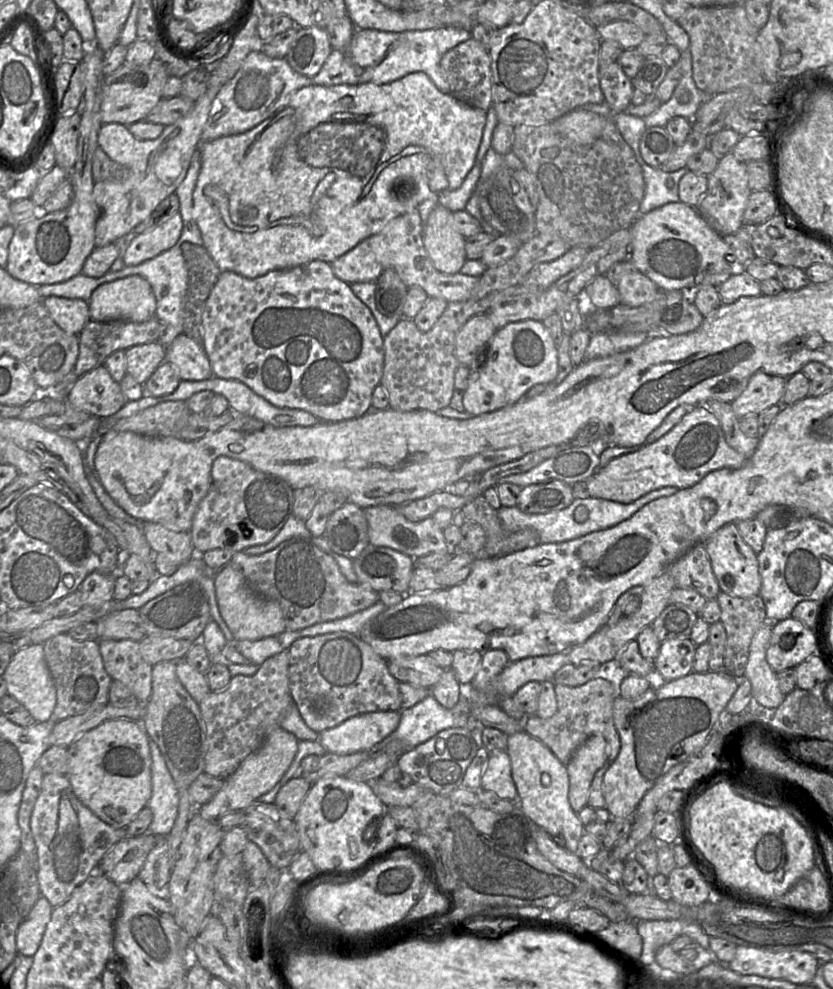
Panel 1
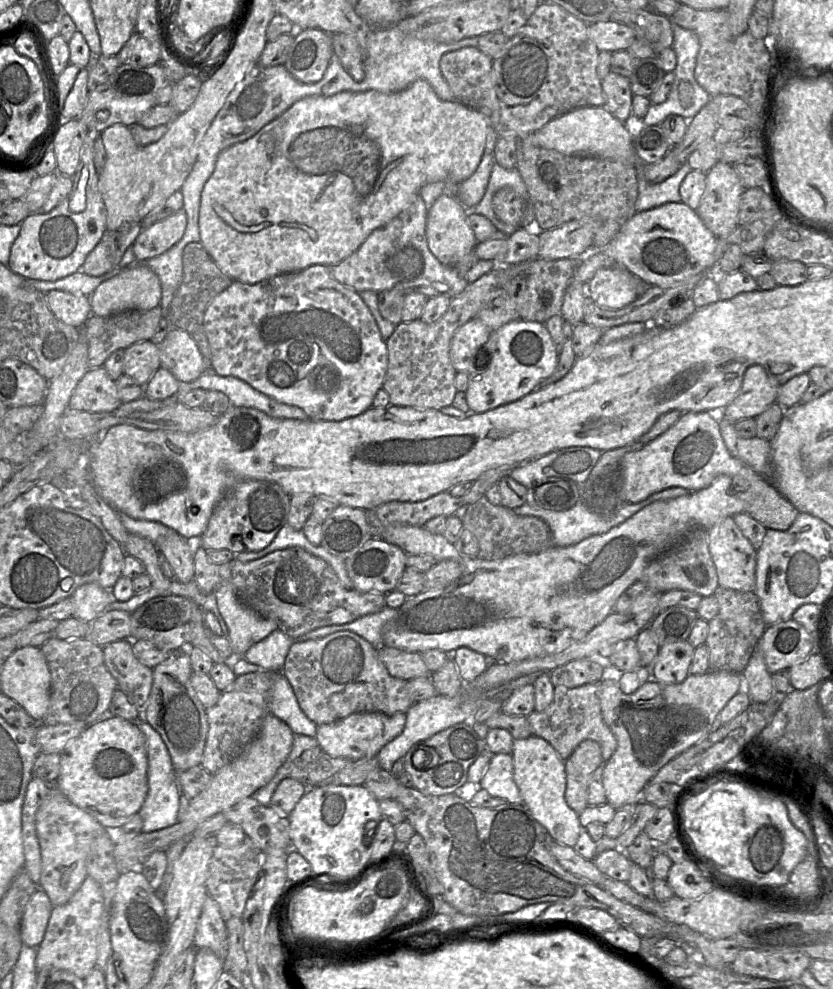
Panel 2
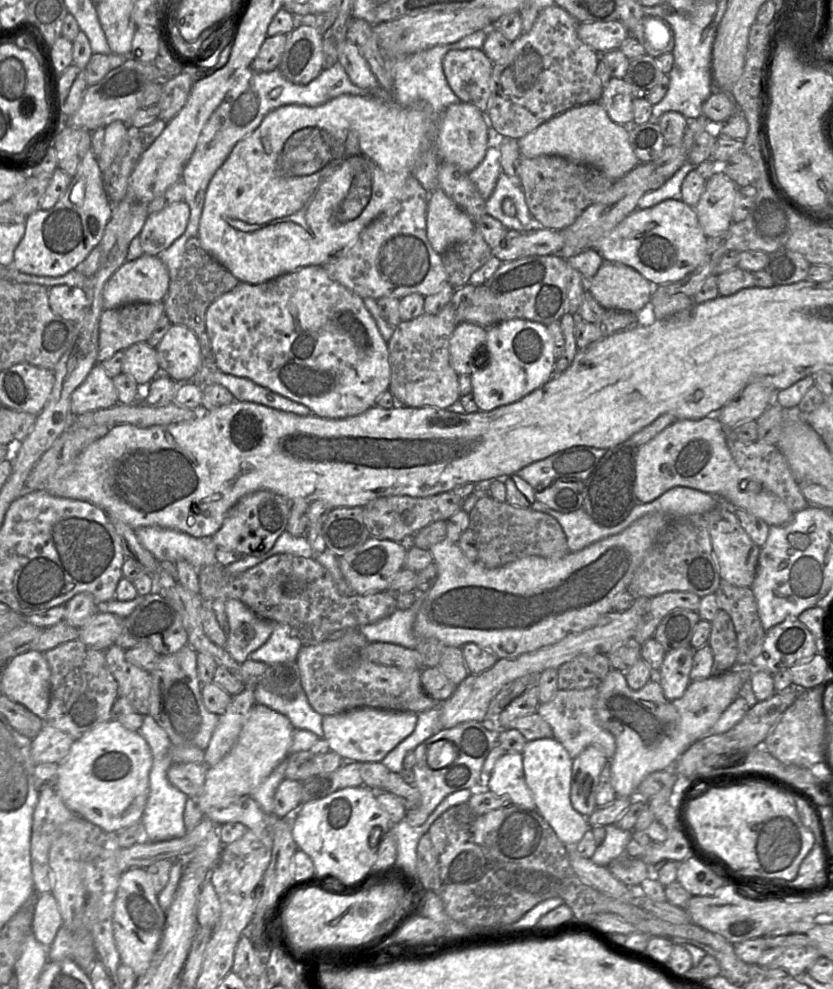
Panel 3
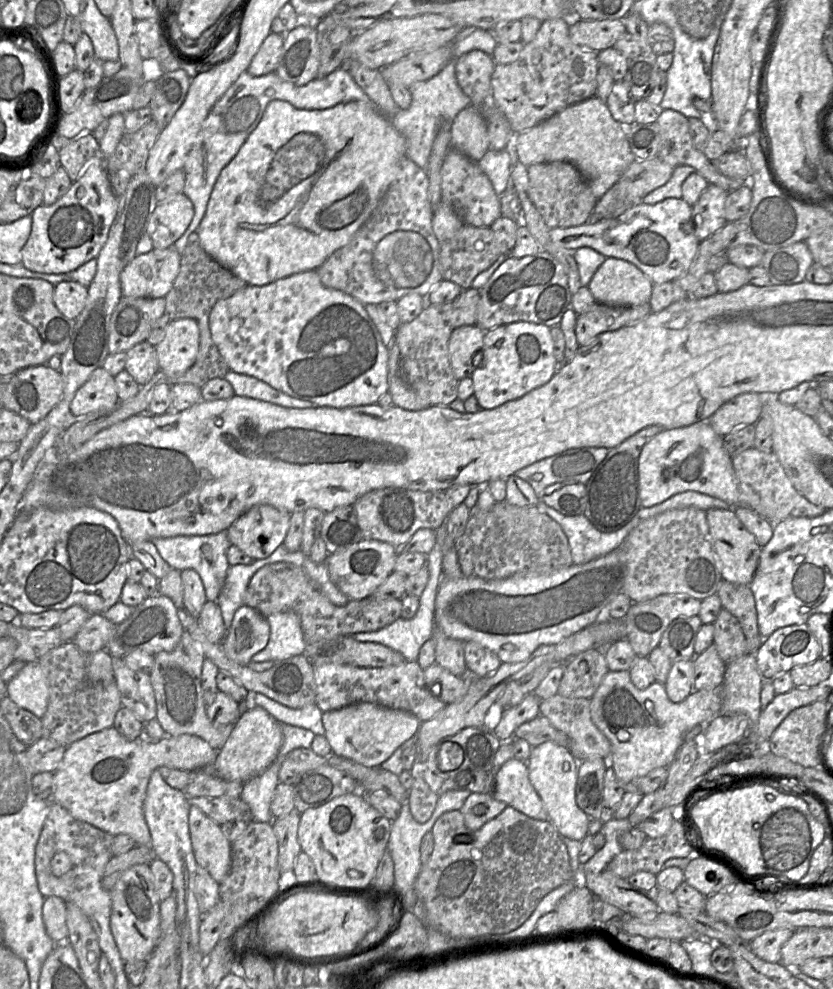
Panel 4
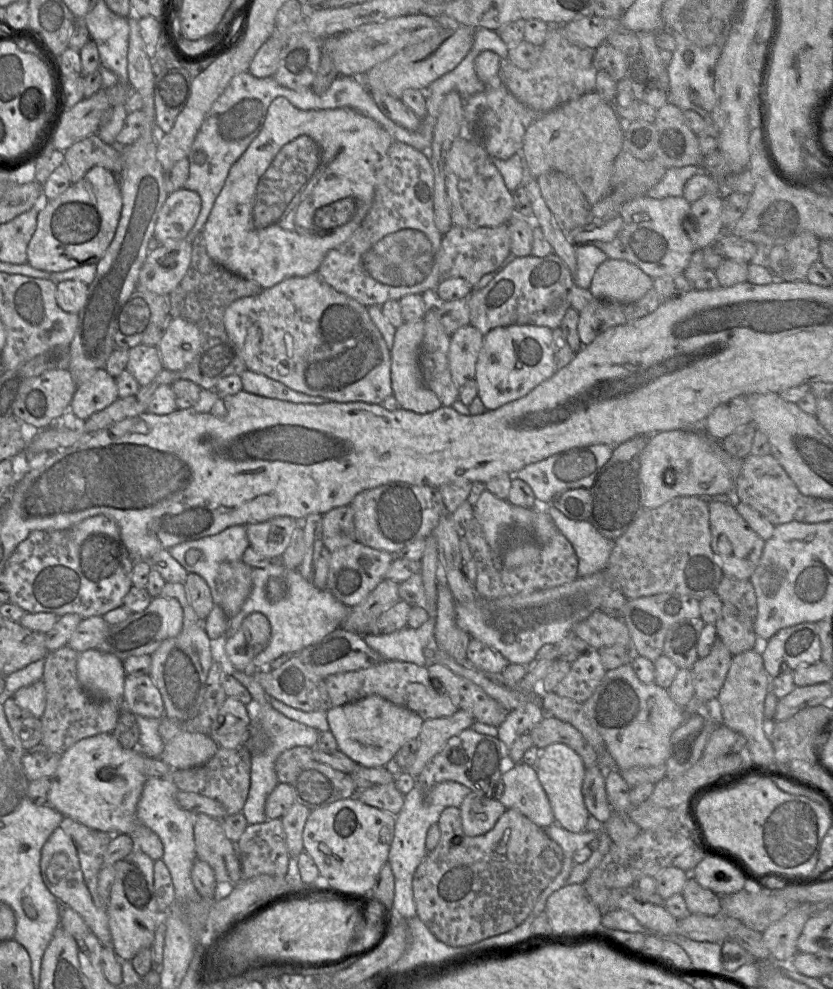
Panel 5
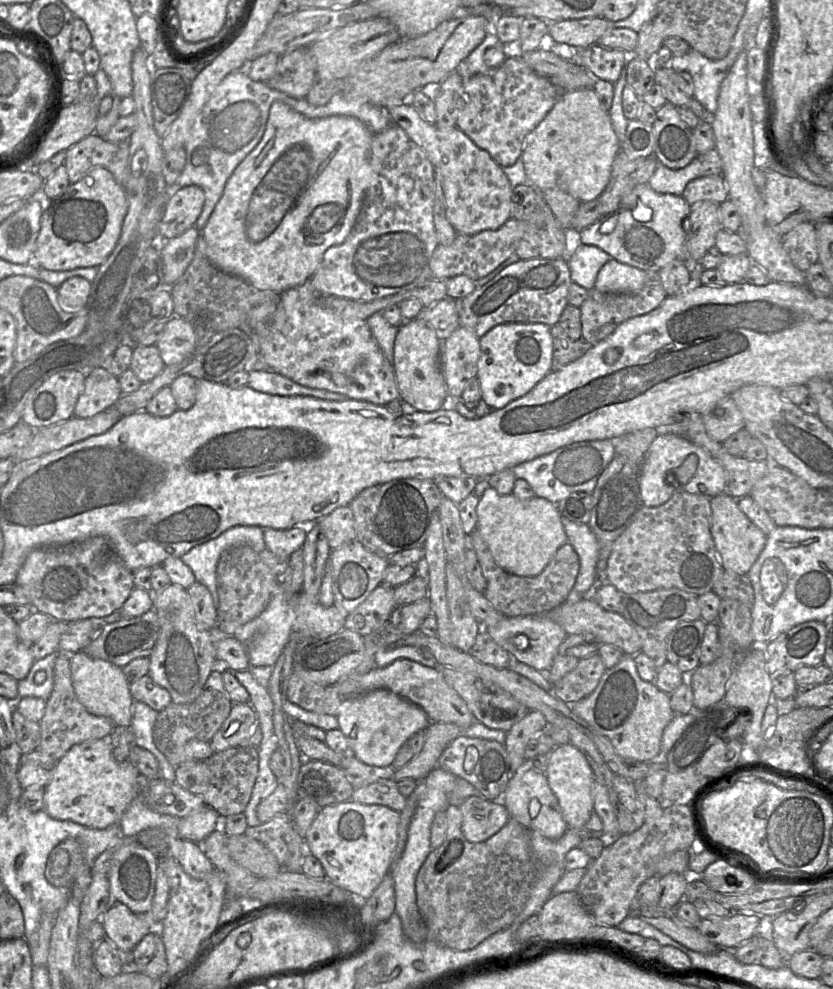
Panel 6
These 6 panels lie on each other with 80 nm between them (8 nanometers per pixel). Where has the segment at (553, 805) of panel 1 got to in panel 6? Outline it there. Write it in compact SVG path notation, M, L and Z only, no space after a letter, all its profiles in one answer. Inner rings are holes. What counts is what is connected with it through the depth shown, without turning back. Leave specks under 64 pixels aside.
M570 744L556 746L548 755L545 776L551 790L558 799L562 816L568 828L584 828L593 812L591 788L595 776L583 753Z

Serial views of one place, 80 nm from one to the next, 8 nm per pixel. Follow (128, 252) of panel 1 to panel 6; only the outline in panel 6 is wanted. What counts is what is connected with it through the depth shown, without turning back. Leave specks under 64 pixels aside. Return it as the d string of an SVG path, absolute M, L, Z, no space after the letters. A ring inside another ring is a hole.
M174 187L168 197L158 224L158 235L169 240L195 226L205 203L201 187Z

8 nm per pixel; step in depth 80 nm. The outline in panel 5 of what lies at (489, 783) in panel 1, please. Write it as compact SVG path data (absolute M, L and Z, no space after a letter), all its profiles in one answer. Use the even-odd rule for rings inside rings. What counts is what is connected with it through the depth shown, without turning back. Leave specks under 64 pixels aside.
M523 762L508 766L493 799L502 803L506 809L520 812L543 829L555 824L549 799L535 768Z

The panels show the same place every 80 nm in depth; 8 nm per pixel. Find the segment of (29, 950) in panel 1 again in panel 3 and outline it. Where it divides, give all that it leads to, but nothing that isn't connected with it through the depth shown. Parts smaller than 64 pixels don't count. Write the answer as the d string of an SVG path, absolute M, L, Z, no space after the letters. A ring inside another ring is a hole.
M51 893L37 894L31 924L35 938L49 947L61 926L63 920L55 897Z

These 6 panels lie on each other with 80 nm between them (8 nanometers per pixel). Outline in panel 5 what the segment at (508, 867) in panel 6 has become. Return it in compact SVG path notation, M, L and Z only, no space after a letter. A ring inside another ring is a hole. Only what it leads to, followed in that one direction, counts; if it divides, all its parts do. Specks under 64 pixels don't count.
M457 807L445 808L437 825L440 829L439 842L417 868L413 878L413 894L419 919L448 946L468 946L519 926L562 868L561 847L547 835L546 829L516 810L506 809L493 829L476 837L464 833L460 808Z

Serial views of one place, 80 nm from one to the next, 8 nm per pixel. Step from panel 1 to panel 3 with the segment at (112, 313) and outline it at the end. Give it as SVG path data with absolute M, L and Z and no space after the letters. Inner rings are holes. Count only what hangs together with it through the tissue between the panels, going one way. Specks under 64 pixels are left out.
M143 254L140 258L126 261L109 278L103 289L104 310L117 308L134 302L158 302L166 297L171 279L165 264L158 256Z

